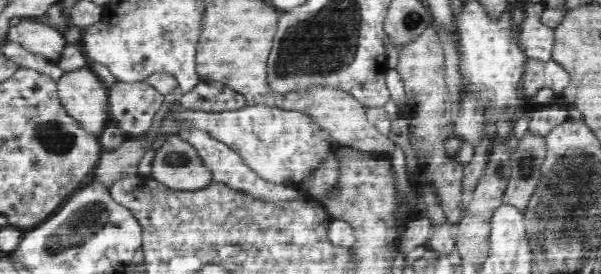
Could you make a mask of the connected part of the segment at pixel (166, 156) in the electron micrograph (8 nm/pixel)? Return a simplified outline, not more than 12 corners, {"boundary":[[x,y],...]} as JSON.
{"boundary":[[171,135],[151,176],[172,190],[203,189],[211,170],[198,150]]}

